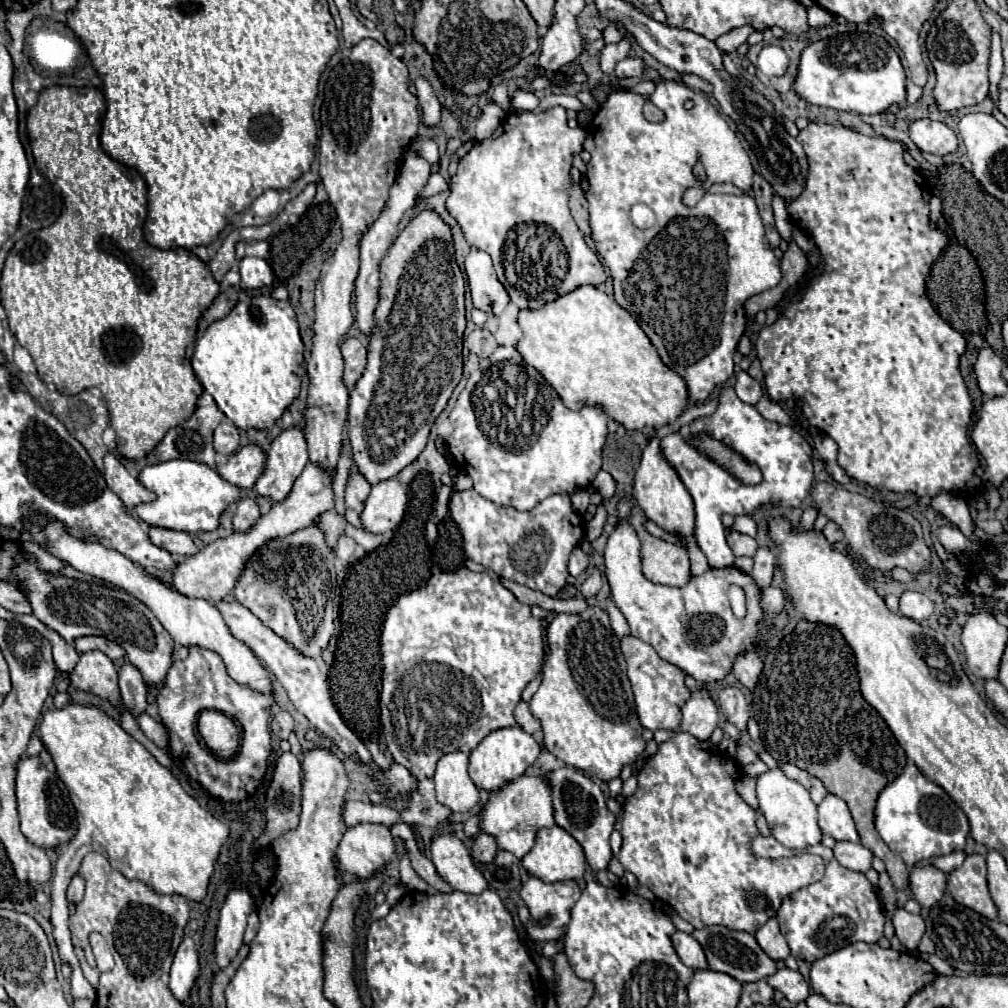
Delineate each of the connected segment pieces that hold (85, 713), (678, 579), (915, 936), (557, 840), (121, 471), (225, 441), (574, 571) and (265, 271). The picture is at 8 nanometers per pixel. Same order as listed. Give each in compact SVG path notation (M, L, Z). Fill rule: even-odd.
M66 704L64 708L52 708L46 710L40 722L40 738L50 752L56 774L66 784L70 792L70 800L76 806L78 816L78 832L74 840L62 850L56 866L54 876L50 882L52 888L52 934L58 944L60 960L70 962L74 966L70 984L72 984L72 996L74 998L96 998L96 990L92 984L84 978L78 958L74 954L72 936L68 928L68 900L66 900L66 888L72 880L72 876L78 872L82 858L94 850L104 854L110 864L122 872L130 880L142 880L150 888L154 888L158 894L182 894L190 900L202 900L206 896L208 880L214 872L216 856L220 854L220 846L224 844L224 838L228 838L228 826L218 820L212 812L208 812L196 798L192 798L180 782L174 778L174 774L158 764L158 760L128 732L120 728L120 724L110 718L102 708L98 706L80 706L80 704Z
M644 512L632 514L630 524L642 538L642 570L644 576L654 582L654 584L688 584L692 574L690 574L690 562L688 562L688 552L672 542L654 538L646 528L644 522L648 518Z
M898 908L894 912L894 928L896 928L896 936L898 940L908 948L914 950L918 948L920 938L924 936L924 918L920 914L910 914L904 908Z
M560 826L542 828L534 848L522 858L524 868L544 882L582 878L586 856L582 846Z
M106 454L104 456L104 466L106 466L106 472L104 472L104 478L106 478L106 484L108 488L120 496L120 500L126 504L128 510L136 508L138 504L144 504L144 502L152 502L156 496L154 492L146 490L140 480L136 476L132 476L124 466L122 462L114 456L114 454Z
M222 422L214 430L214 448L218 454L234 454L240 446L238 428L232 422Z
M576 548L576 550L570 554L568 572L570 572L572 576L580 576L586 568L588 568L588 554L584 554L582 548Z
M246 256L240 260L240 276L242 276L242 286L248 290L272 286L274 282L274 274L268 262L254 256Z

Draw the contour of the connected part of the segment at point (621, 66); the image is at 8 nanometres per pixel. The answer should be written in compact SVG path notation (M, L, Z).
M626 56L622 62L618 62L618 66L616 66L616 72L614 72L614 74L616 74L618 78L642 76L644 68L646 68L646 62L644 62L642 58L638 58L638 56Z

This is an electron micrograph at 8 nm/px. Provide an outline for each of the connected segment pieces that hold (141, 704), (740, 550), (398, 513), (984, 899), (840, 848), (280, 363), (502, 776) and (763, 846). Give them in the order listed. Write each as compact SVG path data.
M126 662L120 670L120 692L122 692L124 704L132 716L140 716L142 712L146 712L148 688L142 680L140 670L134 668L130 662Z
M730 532L728 534L728 544L734 552L734 556L754 556L758 550L758 544L752 536L740 534L740 532Z
M396 478L378 482L376 486L372 486L370 498L366 500L362 512L364 530L372 534L394 530L402 522L406 506L408 506L406 488Z
M980 854L966 856L962 868L948 874L948 892L956 902L976 910L986 918L996 918L998 910L986 884L986 858Z
M836 842L834 856L844 868L858 870L858 872L868 872L874 858L872 852L860 842Z
M256 296L248 302L240 300L226 318L208 326L196 340L192 368L204 390L240 430L270 430L300 394L302 352L304 344L290 302Z
M520 726L500 728L500 730L490 732L482 740L482 744L478 744L478 748L474 748L474 752L470 752L468 774L480 790L492 792L496 788L502 788L504 784L520 778L524 774L524 770L536 762L536 758L540 756L540 750L542 750L542 746Z
M758 834L752 842L752 850L756 856L764 856L764 858L772 858L772 850L774 850L774 856L780 856L780 848L782 846L772 846L772 836L770 838L764 838L762 834Z

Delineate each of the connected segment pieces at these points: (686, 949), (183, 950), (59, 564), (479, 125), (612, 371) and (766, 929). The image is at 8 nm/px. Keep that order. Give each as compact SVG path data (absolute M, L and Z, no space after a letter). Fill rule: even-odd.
M676 930L676 932L672 932L670 938L672 938L672 944L674 944L680 960L682 960L686 966L690 966L690 968L694 968L694 970L698 970L698 968L708 968L704 950L702 950L702 946L694 940L692 934L686 934L686 932Z
M186 934L172 960L170 982L168 982L168 988L178 1002L184 1002L190 996L190 988L192 988L198 972L200 972L198 952L194 948L192 938Z
M22 542L22 546L24 546L26 552L30 552L30 554L36 556L36 560L38 560L38 564L40 564L42 570L48 570L48 572L60 572L60 570L64 568L64 562L58 560L56 556L52 556L52 554L50 554L48 550L44 550L42 546L32 544L32 542Z
M490 100L490 102L482 108L482 112L480 112L478 120L476 120L474 138L480 142L480 140L492 136L494 130L498 128L498 124L500 124L504 118L506 118L506 112L504 112L496 102Z
M578 286L574 292L558 296L558 300L546 302L542 308L522 308L518 312L518 324L524 332L516 344L522 360L546 378L570 410L578 410L582 404L602 406L604 412L624 428L642 430L662 428L690 406L684 380L662 364L638 322L612 296L596 286Z
M770 918L756 934L758 944L762 946L762 950L772 958L772 960L786 960L790 956L790 948L786 944L786 938L782 936L776 918Z

